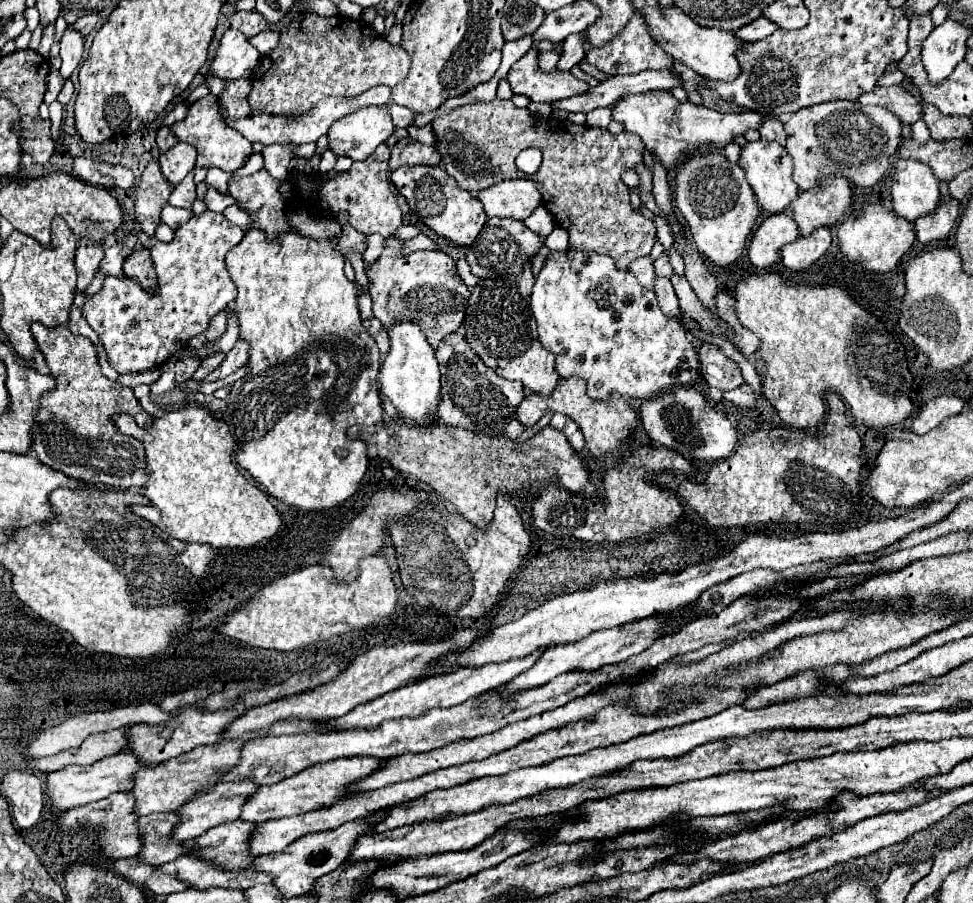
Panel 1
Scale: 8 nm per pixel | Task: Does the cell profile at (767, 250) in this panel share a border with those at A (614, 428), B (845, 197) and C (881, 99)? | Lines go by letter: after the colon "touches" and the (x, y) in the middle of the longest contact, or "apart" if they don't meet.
A: apart
B: touches (794, 221)
C: apart

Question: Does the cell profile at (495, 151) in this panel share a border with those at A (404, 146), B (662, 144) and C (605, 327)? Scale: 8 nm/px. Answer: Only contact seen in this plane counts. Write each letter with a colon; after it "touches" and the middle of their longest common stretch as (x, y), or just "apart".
A: touches (438, 154)
B: touches (638, 137)
C: touches (600, 253)

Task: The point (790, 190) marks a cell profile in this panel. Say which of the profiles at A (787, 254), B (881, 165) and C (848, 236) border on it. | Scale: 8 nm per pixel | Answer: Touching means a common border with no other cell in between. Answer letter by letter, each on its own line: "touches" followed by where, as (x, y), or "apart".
A: apart
B: touches (793, 166)
C: apart

